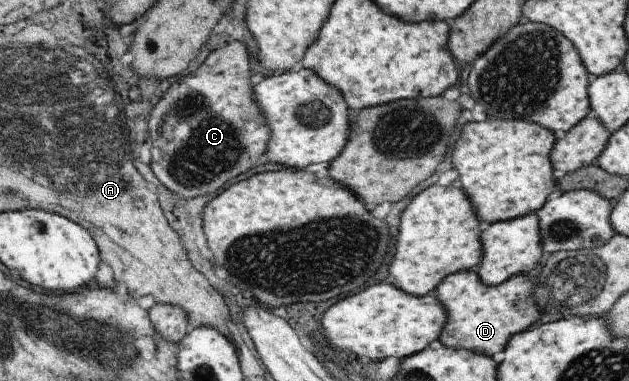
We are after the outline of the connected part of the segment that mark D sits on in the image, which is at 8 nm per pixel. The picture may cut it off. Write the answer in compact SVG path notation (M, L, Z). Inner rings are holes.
M472 269L447 275L439 281L434 292L436 299L439 299L440 303L443 303L446 308L446 322L437 340L447 348L465 349L497 358L511 336L524 331L531 325L535 325L541 318L541 310L538 309L532 297L534 291L534 282L532 280L533 276L513 275L497 285L484 285L480 281L477 271Z

